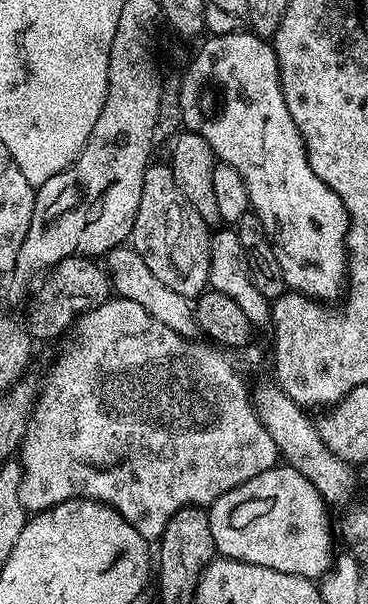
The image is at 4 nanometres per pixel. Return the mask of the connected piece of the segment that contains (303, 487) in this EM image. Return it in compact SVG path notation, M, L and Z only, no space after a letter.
M276 465L209 504L214 550L241 563L321 580L332 566L328 504L299 472Z

